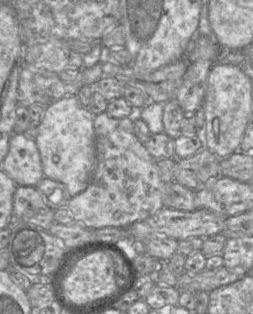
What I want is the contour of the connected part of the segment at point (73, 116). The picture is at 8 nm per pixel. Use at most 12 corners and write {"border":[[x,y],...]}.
{"border":[[77,96],[46,107],[43,175],[70,197],[95,169],[94,117]]}

